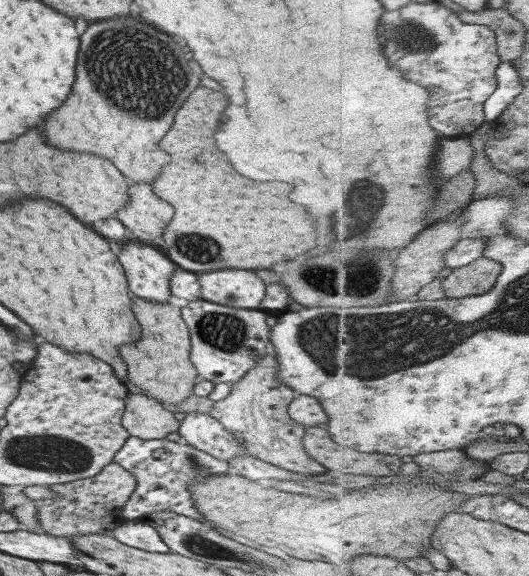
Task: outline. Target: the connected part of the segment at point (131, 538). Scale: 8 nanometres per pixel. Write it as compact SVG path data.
M125 520L110 534L116 541L152 553L168 553L171 549L162 542L158 530L149 523Z

